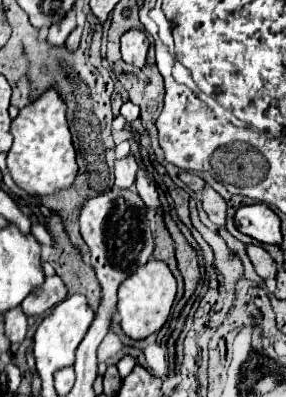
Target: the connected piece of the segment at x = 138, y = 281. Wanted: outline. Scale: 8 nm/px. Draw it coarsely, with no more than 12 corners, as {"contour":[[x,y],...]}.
{"contour":[[156,259],[120,283],[116,311],[130,339],[168,321],[176,279]]}

